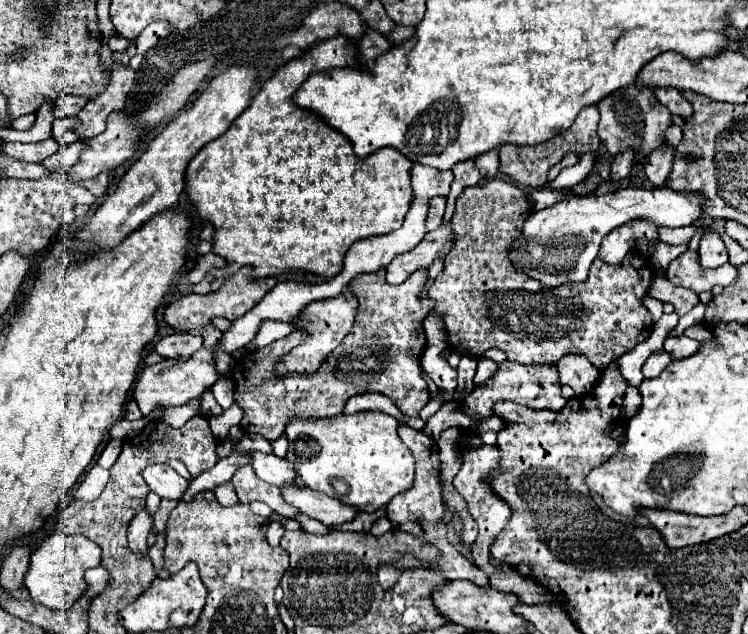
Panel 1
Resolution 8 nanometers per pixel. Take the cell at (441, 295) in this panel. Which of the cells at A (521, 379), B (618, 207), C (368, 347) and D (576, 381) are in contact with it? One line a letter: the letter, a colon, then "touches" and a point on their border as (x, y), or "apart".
A: touches (530, 364)
B: touches (535, 278)
C: touches (432, 301)
D: touches (590, 361)

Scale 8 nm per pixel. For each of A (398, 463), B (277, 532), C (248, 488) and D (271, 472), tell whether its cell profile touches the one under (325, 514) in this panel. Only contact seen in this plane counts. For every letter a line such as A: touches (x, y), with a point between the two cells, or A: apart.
A: touches (329, 496)
B: apart
C: touches (285, 500)
D: touches (289, 482)

